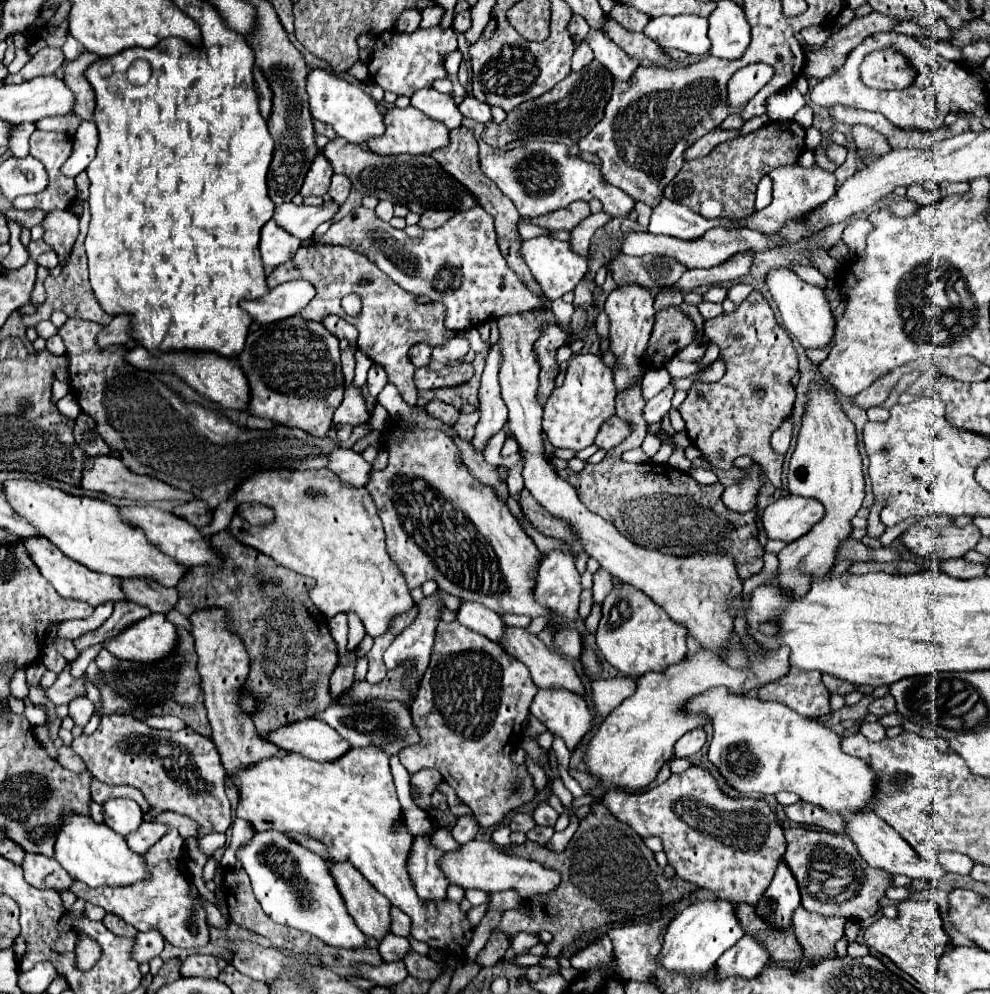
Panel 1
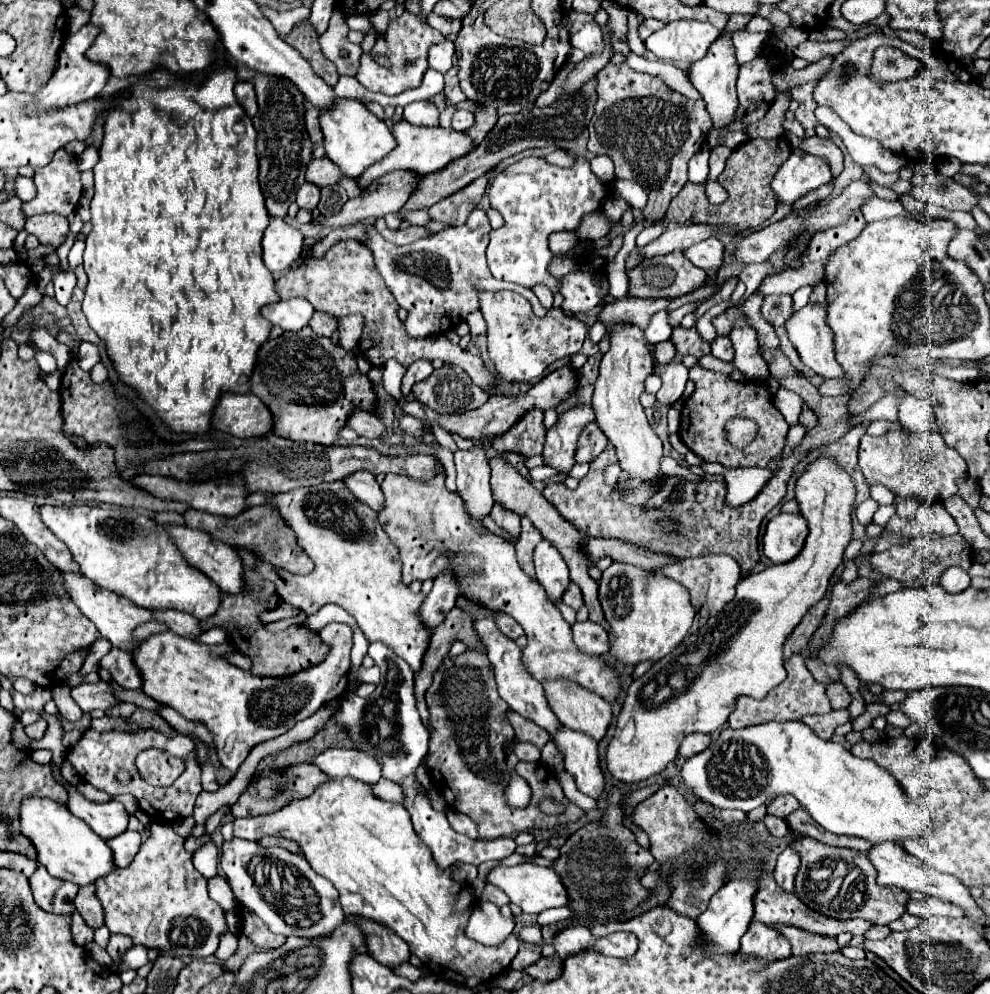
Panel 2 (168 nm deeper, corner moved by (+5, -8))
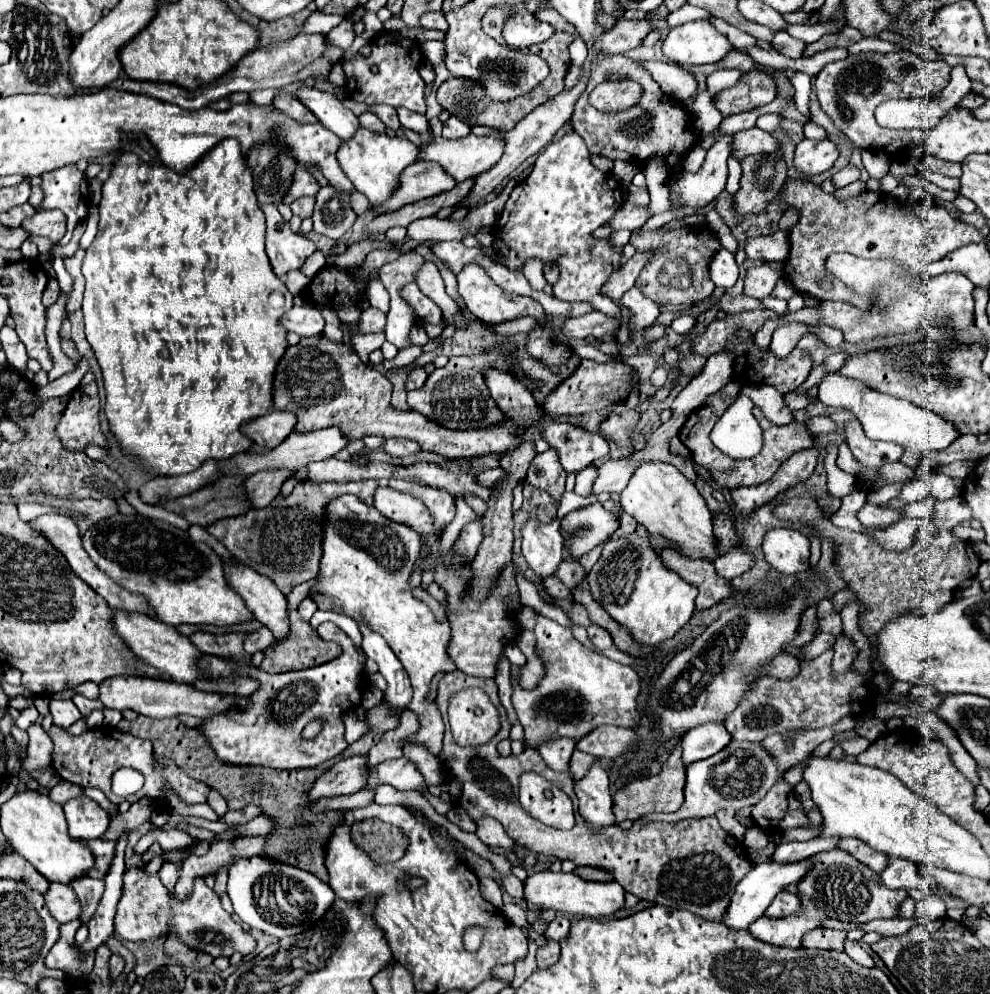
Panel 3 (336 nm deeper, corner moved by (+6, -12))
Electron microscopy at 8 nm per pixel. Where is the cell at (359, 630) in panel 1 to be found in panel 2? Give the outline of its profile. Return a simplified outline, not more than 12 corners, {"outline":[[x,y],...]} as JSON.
{"outline":[[347,624],[317,666],[285,678],[229,664],[171,630],[133,652],[143,692],[207,726],[237,772],[347,694]]}

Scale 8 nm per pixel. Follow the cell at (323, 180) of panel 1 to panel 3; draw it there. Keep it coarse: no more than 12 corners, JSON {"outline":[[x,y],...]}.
{"outline":[[298,198],[290,204],[300,218],[310,218],[314,212],[314,198]]}

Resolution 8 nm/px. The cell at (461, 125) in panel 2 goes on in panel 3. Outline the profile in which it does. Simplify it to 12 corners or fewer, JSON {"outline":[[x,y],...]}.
{"outline":[[458,116],[444,122],[444,138],[462,138],[470,126]]}

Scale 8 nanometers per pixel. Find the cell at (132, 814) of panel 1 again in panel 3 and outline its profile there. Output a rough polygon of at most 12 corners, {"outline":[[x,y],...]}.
{"outline":[[92,798],[64,804],[72,838],[104,836],[110,814]]}

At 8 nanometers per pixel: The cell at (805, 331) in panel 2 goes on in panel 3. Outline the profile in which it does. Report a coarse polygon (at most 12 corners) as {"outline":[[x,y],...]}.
{"outline":[[828,372],[818,400],[846,408],[868,438],[918,454],[944,450],[956,428],[908,400]]}

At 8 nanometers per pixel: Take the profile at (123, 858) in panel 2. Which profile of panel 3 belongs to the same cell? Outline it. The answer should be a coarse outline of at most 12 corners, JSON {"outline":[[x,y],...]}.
{"outline":[[96,838],[88,848],[96,856],[88,876],[104,880],[116,856],[116,840]]}

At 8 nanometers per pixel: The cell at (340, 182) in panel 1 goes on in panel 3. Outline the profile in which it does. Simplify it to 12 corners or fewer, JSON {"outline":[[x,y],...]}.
{"outline":[[332,186],[316,196],[318,234],[338,240],[356,214],[350,198]]}

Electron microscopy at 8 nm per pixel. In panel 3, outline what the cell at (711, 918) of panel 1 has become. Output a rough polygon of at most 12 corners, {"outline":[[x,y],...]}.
{"outline":[[810,862],[756,864],[736,886],[722,924],[746,930]]}

